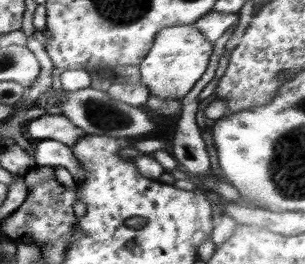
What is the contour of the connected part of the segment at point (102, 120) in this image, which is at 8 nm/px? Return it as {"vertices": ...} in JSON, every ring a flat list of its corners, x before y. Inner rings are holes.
{"vertices":[[92,87,68,91,59,107,63,110,63,114,70,119,70,122,76,124,78,128,81,128,87,134,94,136,137,137,144,136,156,128,156,122,148,117,143,106,132,106,114,100,106,91,100,91]]}

